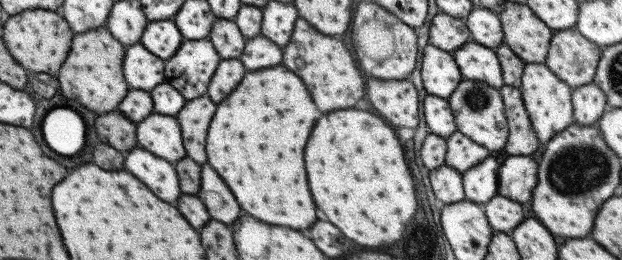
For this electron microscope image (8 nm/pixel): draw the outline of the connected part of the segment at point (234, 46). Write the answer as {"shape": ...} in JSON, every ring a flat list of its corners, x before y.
{"shape":[[216,18,211,24,207,39,220,59,235,59,241,55,246,42,233,20]]}

